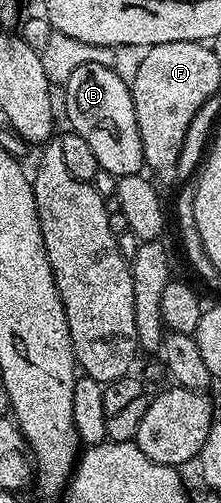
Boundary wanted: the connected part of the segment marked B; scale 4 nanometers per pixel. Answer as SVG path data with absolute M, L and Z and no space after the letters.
M94 62L76 66L63 83L65 114L69 117L68 125L83 136L91 152L95 152L95 160L99 160L101 170L117 178L126 178L129 174L142 173L145 157L135 118L133 91L130 83L126 79L124 82L113 68L109 64Z

